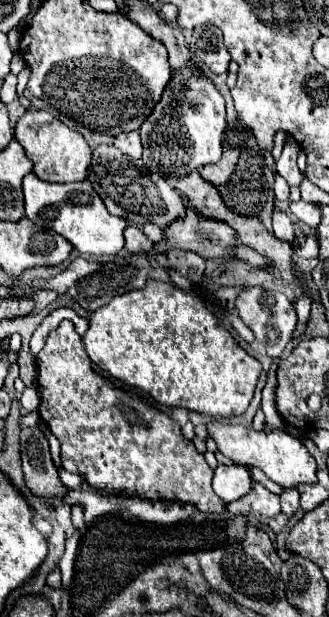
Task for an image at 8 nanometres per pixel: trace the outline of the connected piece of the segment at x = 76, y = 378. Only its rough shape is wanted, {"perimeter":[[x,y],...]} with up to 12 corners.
{"perimeter":[[64,320],[40,418],[90,486],[222,512],[170,416],[92,368]]}

